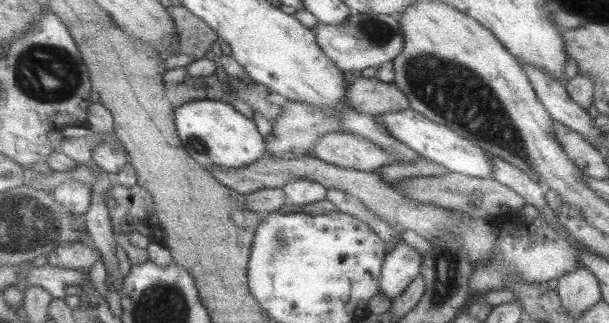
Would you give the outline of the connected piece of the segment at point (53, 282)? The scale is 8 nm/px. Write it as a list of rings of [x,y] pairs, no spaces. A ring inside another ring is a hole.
[[[32,266],[28,268],[25,277],[26,285],[39,285],[45,289],[46,294],[51,298],[63,299],[64,289],[68,285],[84,286],[90,284],[88,270],[77,270],[72,268]]]

